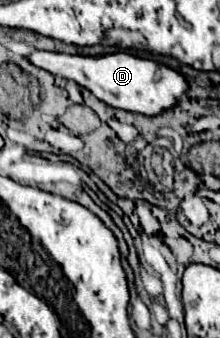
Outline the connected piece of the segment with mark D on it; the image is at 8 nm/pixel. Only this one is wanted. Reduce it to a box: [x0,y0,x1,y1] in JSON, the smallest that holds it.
[29,51,189,117]

